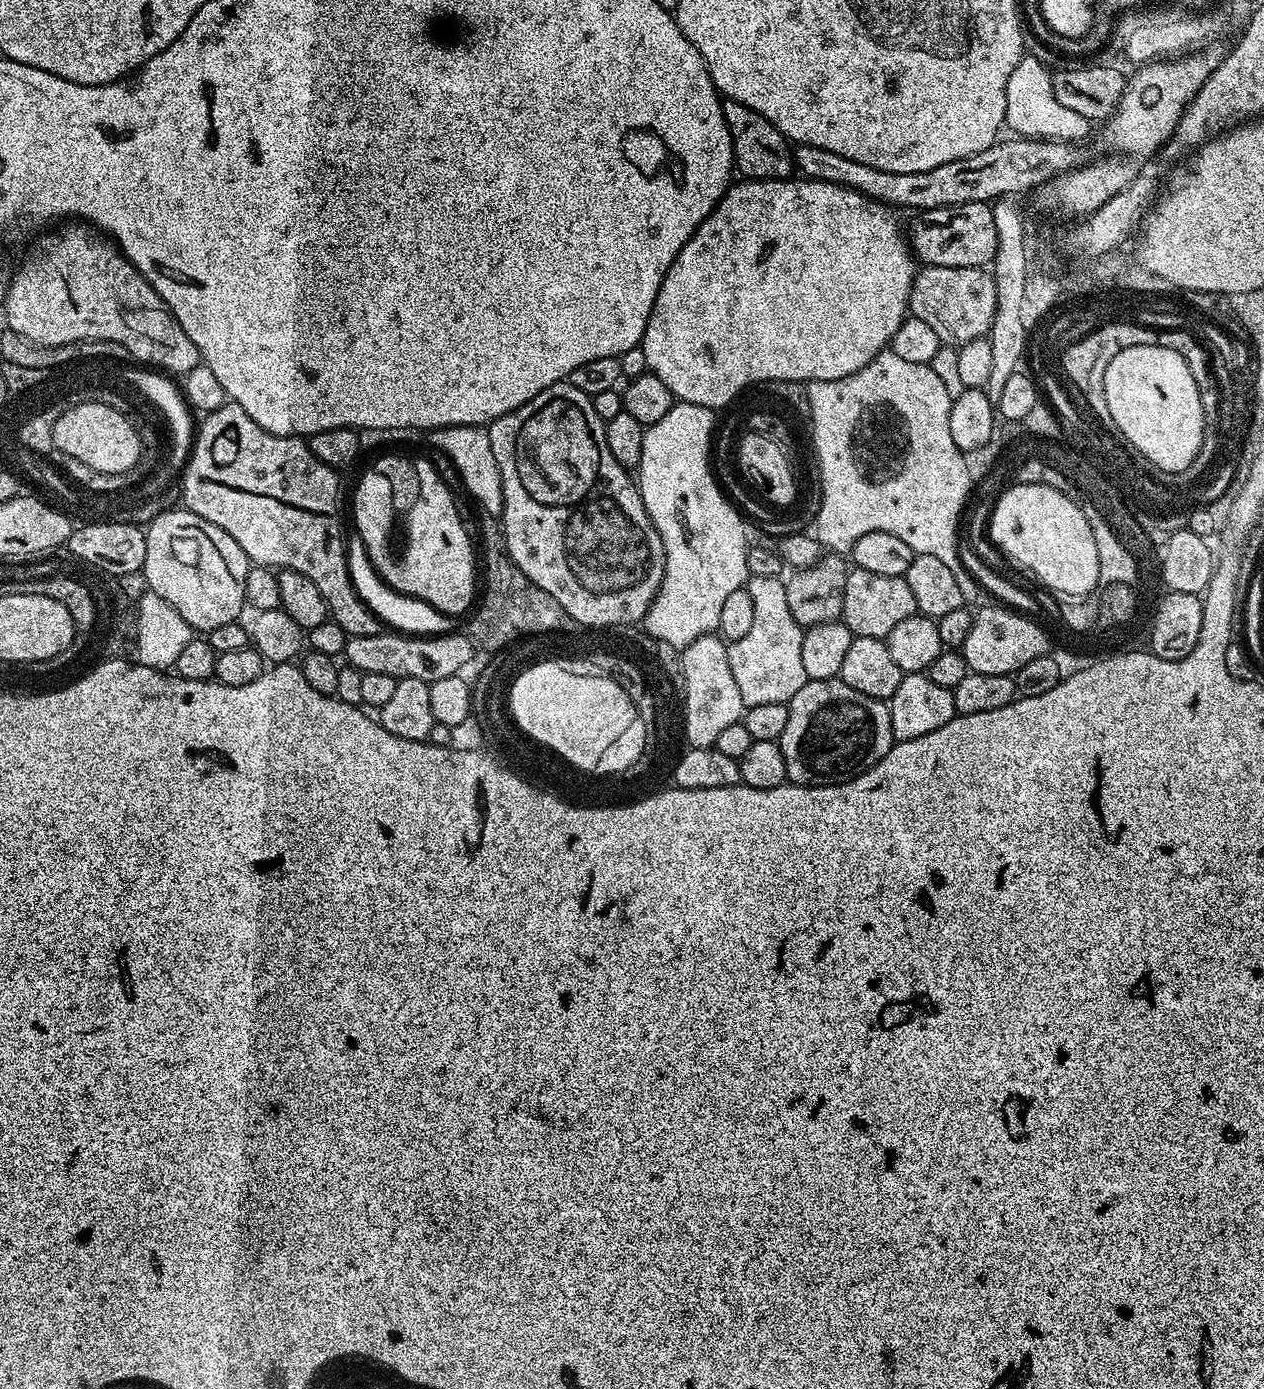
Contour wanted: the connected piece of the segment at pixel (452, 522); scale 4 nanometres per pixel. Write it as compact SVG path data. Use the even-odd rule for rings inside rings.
M384 456L374 461L356 484L352 512L356 515L355 535L360 536L370 562L389 587L420 599L453 618L460 618L468 607L473 607L478 592L478 556L472 553L472 540L464 529L464 520L456 509L451 490L444 485L430 461L415 460L412 456Z

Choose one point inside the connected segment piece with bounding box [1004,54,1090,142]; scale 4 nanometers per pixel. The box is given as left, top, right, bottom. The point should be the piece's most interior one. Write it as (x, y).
(1032, 111)

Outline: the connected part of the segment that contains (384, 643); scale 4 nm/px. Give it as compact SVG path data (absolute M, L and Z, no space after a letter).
M382 630L370 638L353 636L347 641L344 656L351 667L370 674L390 674L397 678L422 678L429 682L457 675L472 660L474 644L467 635L407 635Z

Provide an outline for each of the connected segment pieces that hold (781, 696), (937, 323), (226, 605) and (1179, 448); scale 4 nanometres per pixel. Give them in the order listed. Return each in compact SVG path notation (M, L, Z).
M749 575L746 587L754 601L754 623L743 638L728 644L728 661L730 670L734 670L734 682L738 682L745 708L763 706L765 702L787 704L809 681L806 666L802 666L805 629L794 622L794 614L790 614L790 606L786 606L786 583L781 577Z
M921 267L912 283L908 311L934 330L941 345L959 346L983 340L989 335L995 320L996 290L993 273L982 268Z
M177 506L171 512L158 514L144 533L146 538L146 558L143 572L149 591L166 598L182 618L197 633L207 634L218 626L234 623L241 619L240 611L245 611L246 574L250 567L248 555L214 522L206 522L198 514Z
M1130 346L1126 350L1122 350L1122 354L1118 354L1118 358L1114 358L1114 362L1110 362L1110 366L1106 366L1106 386L1104 389L1106 390L1106 405L1109 407L1110 415L1117 424L1118 430L1154 466L1158 466L1166 472L1180 472L1186 470L1187 467L1195 462L1195 456L1199 454L1200 447L1203 446L1204 416L1202 402L1200 401L1200 391L1194 382L1194 374L1190 374L1190 366L1186 366L1182 354L1178 354L1173 348L1163 348L1162 346Z

